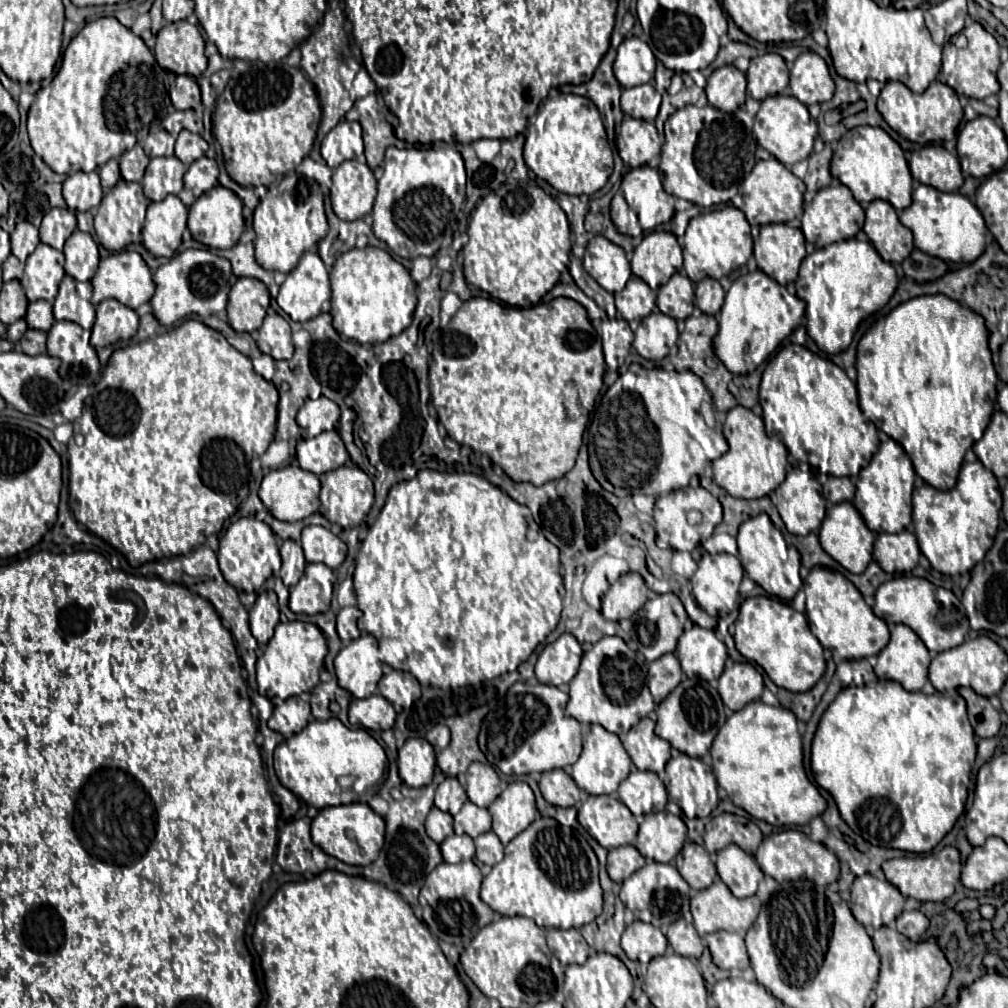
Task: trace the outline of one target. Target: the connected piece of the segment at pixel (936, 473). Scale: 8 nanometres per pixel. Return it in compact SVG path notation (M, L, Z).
M945 295L913 297L865 331L857 345L859 407L883 433L901 443L913 461L915 473L941 491L953 489L967 449L981 439L997 405L997 373L989 351L985 319Z

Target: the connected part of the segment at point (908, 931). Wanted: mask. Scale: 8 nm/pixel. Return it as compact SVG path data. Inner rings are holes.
M903 911L903 913L897 917L895 929L897 929L901 935L913 939L913 941L919 941L921 935L925 933L927 925L929 925L929 921L927 921L927 917L925 917L921 911Z

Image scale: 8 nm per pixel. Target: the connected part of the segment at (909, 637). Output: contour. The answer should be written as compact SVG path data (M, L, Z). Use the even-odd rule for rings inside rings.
M895 625L891 641L877 655L874 672L879 679L899 681L907 691L921 691L927 683L929 661L929 651L917 639L917 633L909 631L909 627Z

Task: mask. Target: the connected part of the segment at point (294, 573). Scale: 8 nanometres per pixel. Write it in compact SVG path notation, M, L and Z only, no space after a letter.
M283 541L279 553L281 553L281 559L283 559L281 579L283 579L285 587L293 587L301 579L305 565L307 565L307 561L303 557L303 549L297 541Z

